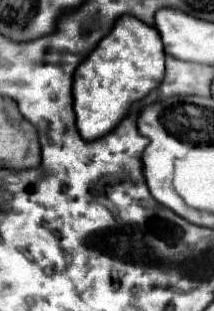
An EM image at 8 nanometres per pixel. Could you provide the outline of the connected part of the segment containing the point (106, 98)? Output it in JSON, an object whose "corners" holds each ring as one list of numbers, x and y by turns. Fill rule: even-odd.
{"corners":[[121,16,115,28,77,66,73,76,75,124,83,140,97,140,111,132,129,112,133,102,143,100,163,80,165,52,159,32,135,16]]}

